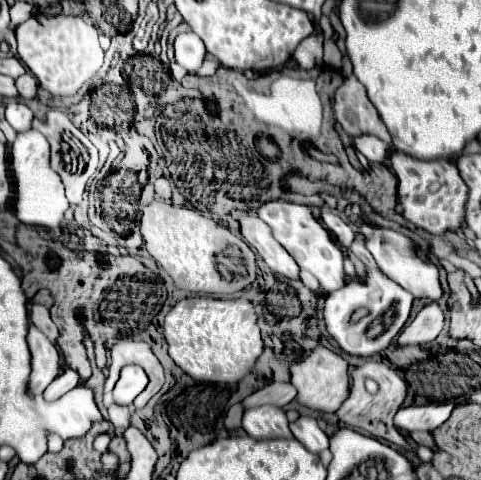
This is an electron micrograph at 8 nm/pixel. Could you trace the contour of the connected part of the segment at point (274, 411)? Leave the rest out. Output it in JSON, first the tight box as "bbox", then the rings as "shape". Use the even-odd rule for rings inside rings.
{"bbox":[243,406,293,438],"shape":[[[257,406],[245,410],[243,430],[251,438],[293,438],[285,412],[277,406]]]}

